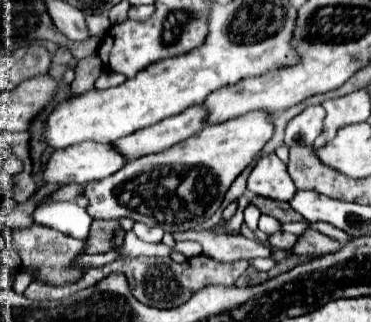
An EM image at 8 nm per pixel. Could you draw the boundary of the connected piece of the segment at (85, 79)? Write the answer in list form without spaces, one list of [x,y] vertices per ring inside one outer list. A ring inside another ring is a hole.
[[[96,55],[80,59],[78,65],[74,67],[74,73],[76,73],[76,77],[74,77],[72,85],[70,85],[70,89],[72,89],[74,95],[80,95],[80,93],[86,93],[86,91],[94,89],[96,77],[102,73],[100,59]]]

